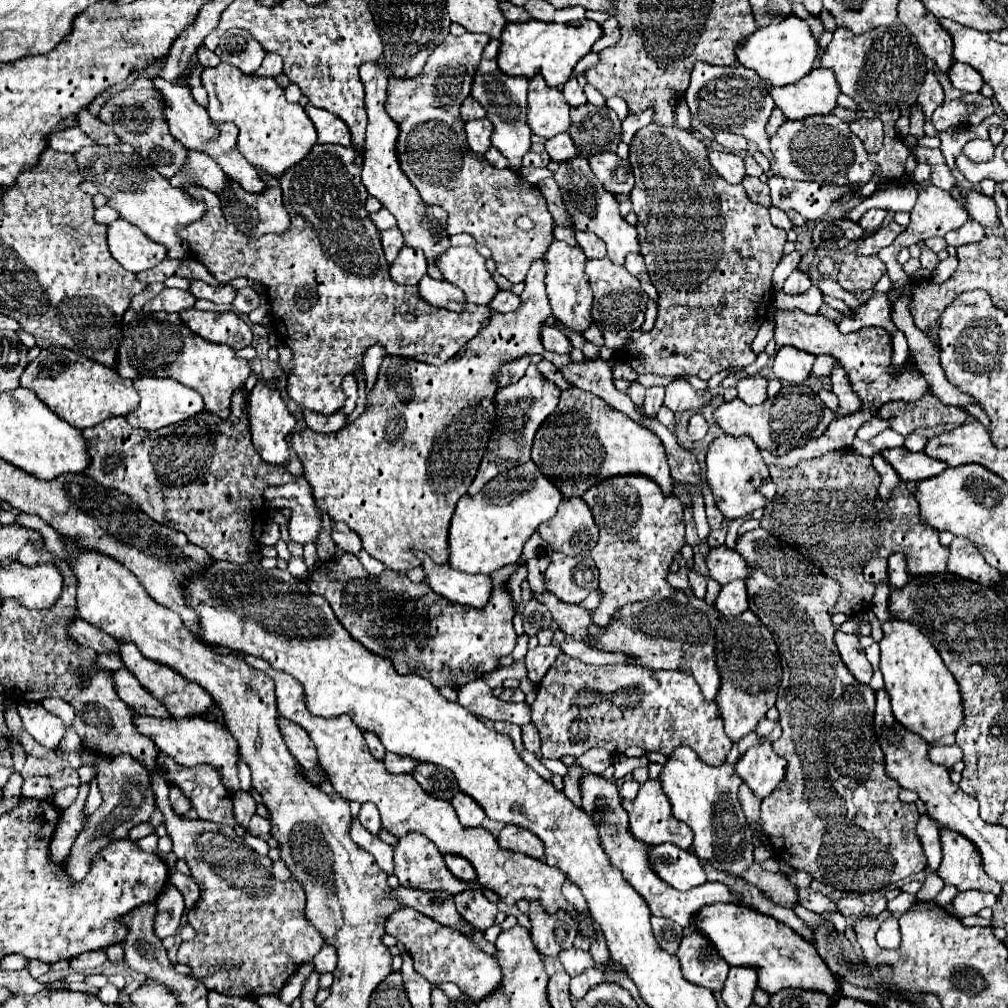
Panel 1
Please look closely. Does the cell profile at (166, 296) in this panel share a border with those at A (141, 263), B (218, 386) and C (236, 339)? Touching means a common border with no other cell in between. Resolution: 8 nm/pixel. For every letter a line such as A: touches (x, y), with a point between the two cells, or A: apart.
A: apart
B: touches (159, 310)
C: touches (185, 308)

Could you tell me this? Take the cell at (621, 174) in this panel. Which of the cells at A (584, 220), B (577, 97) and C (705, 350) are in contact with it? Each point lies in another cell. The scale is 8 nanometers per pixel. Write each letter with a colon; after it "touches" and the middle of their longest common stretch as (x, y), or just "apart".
A: touches (598, 180)
B: apart
C: touches (633, 174)

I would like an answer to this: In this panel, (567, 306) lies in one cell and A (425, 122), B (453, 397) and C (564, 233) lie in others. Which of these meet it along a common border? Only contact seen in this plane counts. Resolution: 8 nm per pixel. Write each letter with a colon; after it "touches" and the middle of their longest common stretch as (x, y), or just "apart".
A: touches (547, 248)
B: touches (545, 289)
C: touches (565, 241)

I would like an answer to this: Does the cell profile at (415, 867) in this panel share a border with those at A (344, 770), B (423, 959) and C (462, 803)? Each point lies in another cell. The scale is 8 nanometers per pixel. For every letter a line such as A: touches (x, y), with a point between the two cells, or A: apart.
A: touches (426, 837)
B: apart
C: apart

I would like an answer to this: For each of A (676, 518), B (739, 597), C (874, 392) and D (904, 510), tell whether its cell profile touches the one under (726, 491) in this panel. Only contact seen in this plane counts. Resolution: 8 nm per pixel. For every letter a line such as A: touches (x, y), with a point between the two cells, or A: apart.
A: apart
B: apart
C: touches (763, 459)
D: touches (775, 486)

